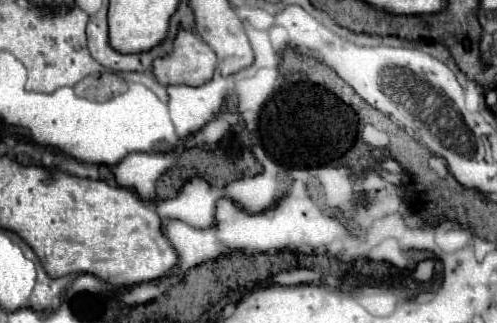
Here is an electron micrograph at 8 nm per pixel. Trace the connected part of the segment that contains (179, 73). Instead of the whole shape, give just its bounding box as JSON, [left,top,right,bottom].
[152,27,216,85]

